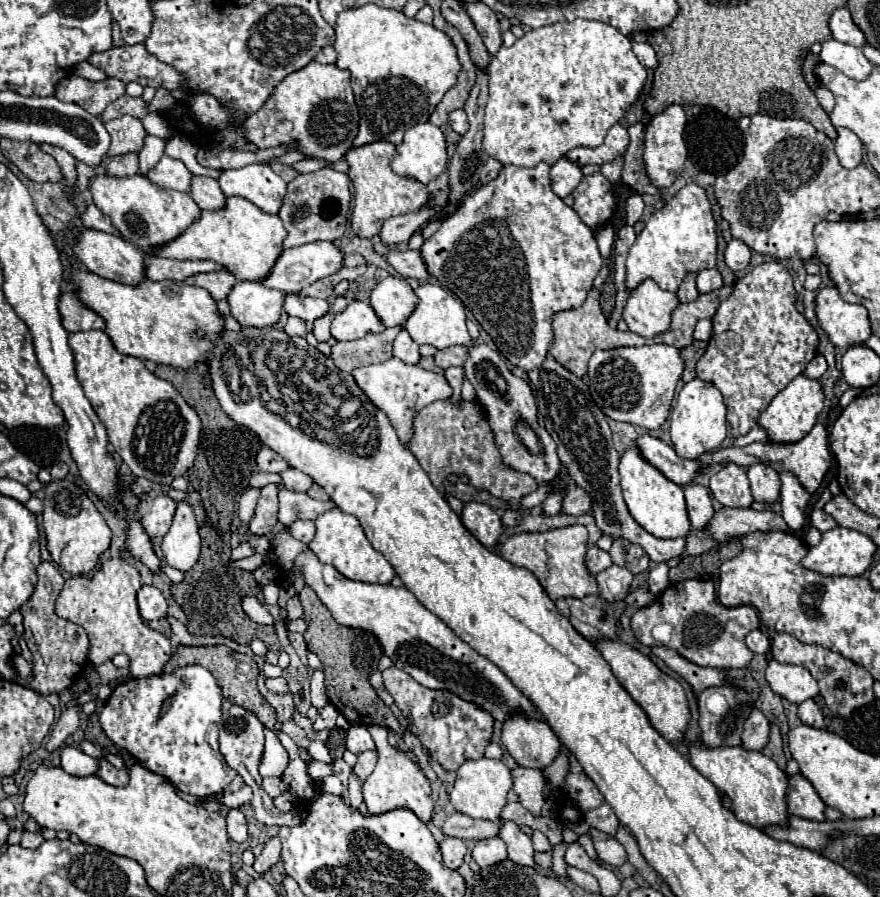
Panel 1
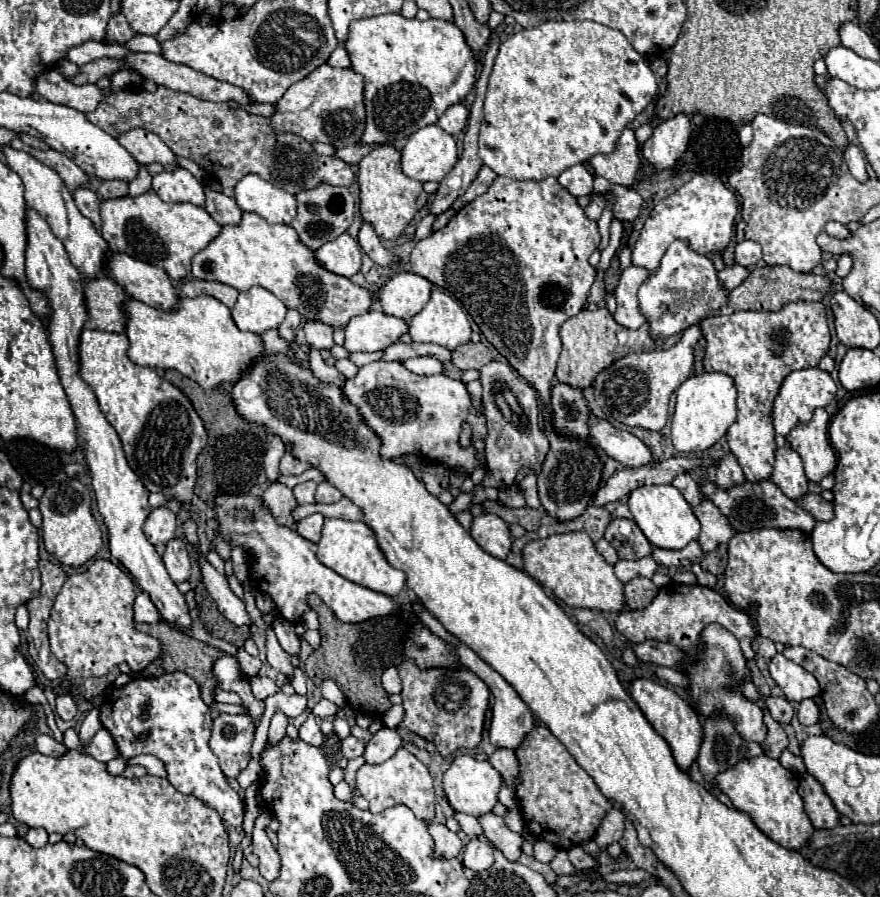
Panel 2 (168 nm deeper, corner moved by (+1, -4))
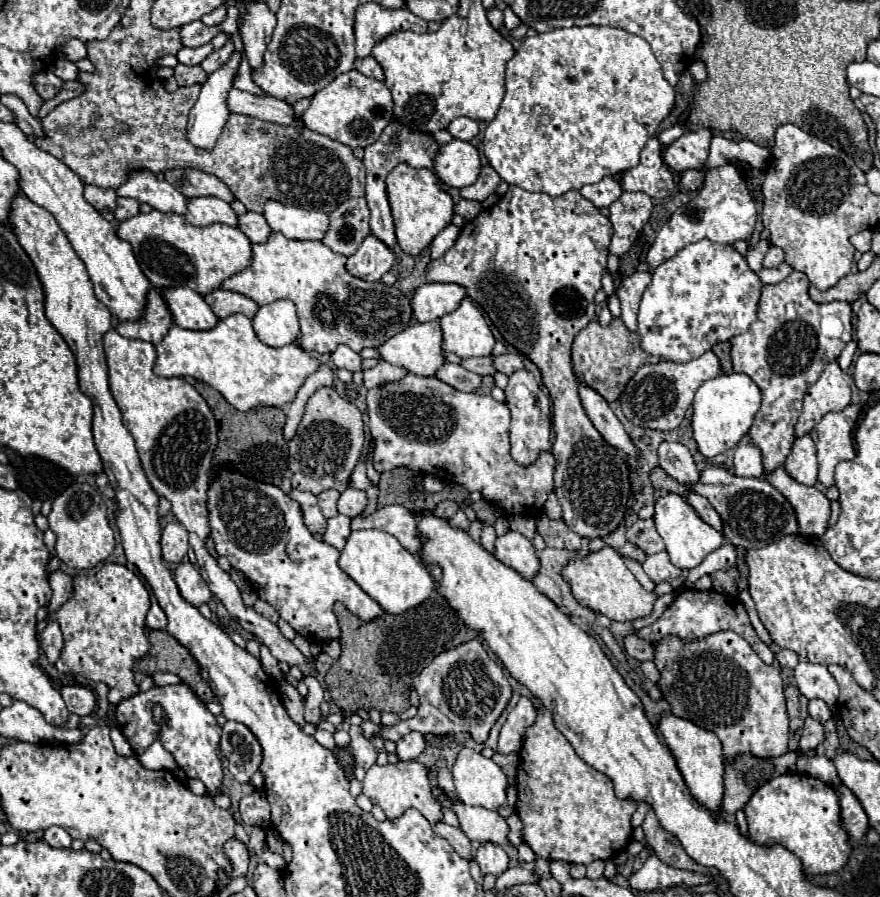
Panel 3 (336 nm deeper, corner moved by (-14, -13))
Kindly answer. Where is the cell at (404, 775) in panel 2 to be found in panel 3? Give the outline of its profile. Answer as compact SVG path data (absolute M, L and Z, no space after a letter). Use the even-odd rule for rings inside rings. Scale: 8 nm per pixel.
M408 761L408 763L396 763L396 765L372 765L366 771L366 777L362 781L364 789L362 793L372 799L372 803L380 805L388 819L398 819L408 811L410 807L418 809L432 825L442 821L442 801L432 793L428 767L420 761Z

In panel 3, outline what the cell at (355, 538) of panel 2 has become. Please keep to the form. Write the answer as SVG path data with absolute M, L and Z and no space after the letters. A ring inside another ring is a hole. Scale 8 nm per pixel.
M366 529L366 531L352 531L346 547L340 553L338 561L340 569L354 579L386 613L404 613L416 605L420 605L424 599L430 597L434 591L434 581L426 567L414 557L410 551L406 551L396 537Z

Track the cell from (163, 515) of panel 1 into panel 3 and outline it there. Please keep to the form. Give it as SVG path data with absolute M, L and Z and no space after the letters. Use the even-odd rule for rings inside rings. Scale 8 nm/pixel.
M172 521L162 531L162 559L168 563L180 563L186 557L188 545L188 531L178 521Z

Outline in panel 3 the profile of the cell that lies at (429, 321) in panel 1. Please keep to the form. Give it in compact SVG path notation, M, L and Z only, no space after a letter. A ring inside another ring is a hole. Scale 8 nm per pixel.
M466 297L458 309L440 319L444 333L442 349L456 353L458 357L484 357L492 353L496 343L484 313Z

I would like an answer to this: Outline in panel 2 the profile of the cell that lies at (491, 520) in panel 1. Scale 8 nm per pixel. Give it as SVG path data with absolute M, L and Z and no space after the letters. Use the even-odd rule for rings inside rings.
M483 514L473 520L471 536L475 542L495 558L505 560L511 552L511 532L505 520L497 514Z

